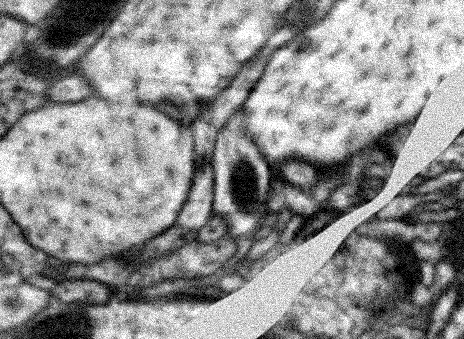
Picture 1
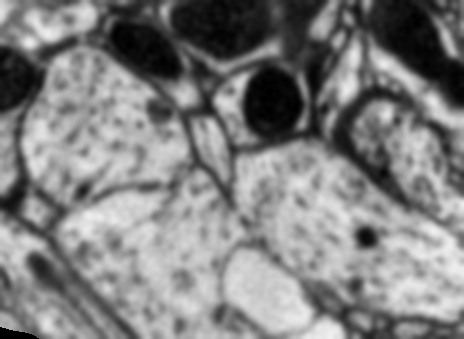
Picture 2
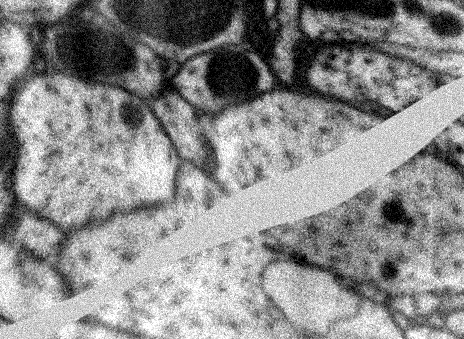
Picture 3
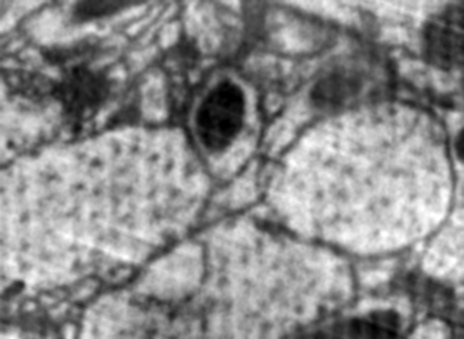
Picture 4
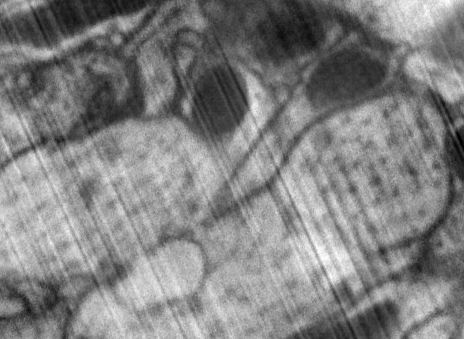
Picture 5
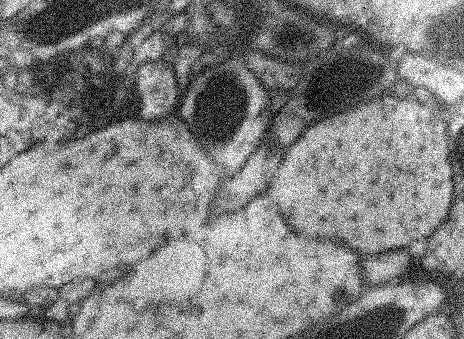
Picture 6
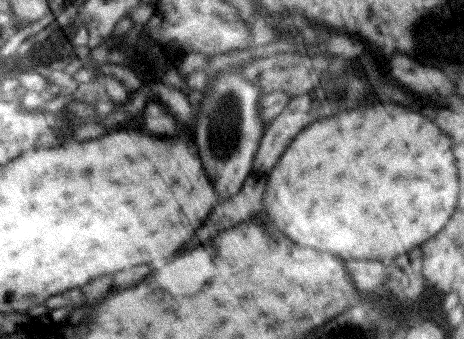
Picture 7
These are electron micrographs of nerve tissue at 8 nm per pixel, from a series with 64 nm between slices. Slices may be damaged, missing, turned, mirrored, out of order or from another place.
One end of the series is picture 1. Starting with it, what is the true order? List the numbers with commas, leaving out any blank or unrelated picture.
1, 7, 4, 6, 5, 2, 3

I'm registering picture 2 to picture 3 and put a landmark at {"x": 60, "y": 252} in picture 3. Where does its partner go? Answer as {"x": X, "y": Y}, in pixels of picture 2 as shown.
{"x": 49, "y": 221}

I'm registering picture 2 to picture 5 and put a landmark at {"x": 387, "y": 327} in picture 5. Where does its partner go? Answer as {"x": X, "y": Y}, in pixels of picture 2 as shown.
{"x": 26, "y": 271}

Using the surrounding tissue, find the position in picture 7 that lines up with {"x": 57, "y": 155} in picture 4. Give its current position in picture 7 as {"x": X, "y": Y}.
{"x": 48, "y": 157}

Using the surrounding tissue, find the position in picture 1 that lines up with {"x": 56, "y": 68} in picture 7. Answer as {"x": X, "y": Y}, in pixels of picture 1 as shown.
{"x": 433, "y": 223}

